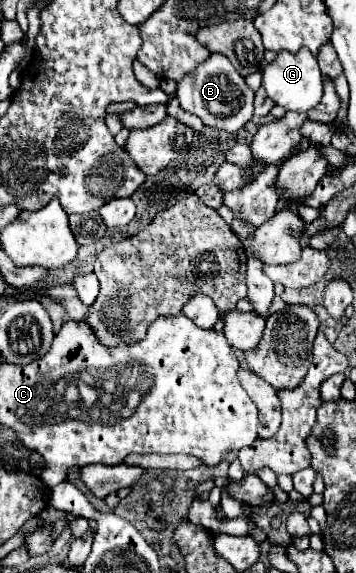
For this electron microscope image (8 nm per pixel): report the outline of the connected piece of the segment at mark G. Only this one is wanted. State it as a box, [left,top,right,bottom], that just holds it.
[263,47,323,111]

